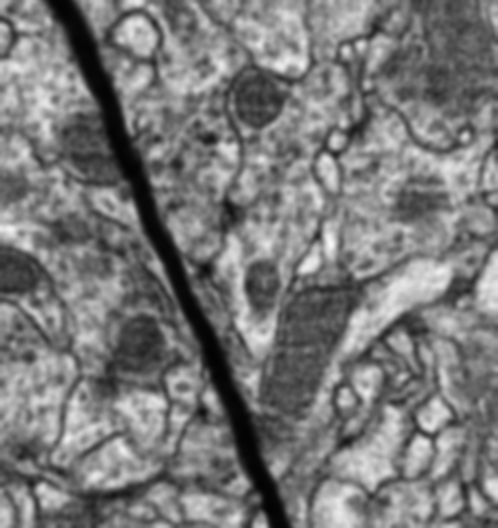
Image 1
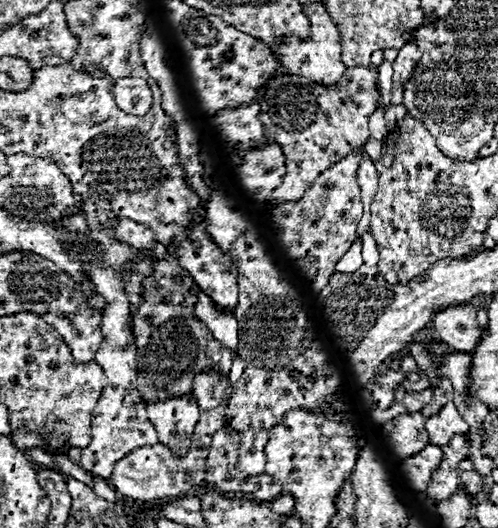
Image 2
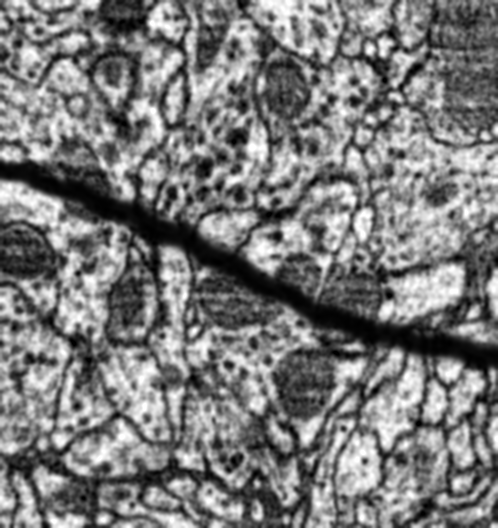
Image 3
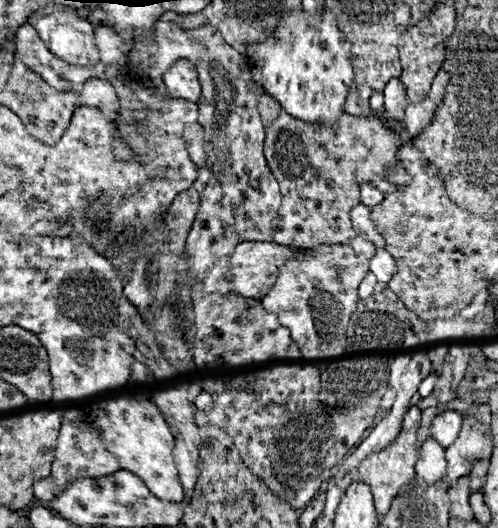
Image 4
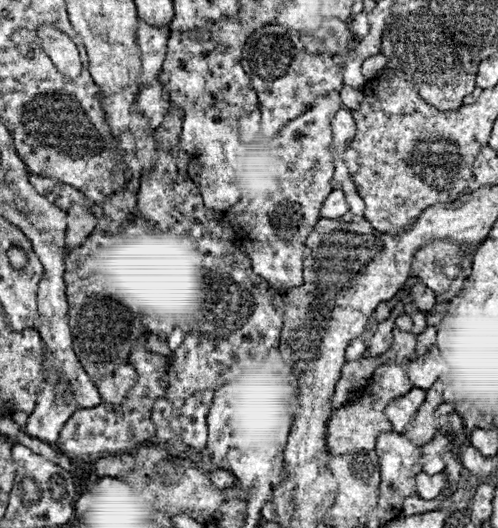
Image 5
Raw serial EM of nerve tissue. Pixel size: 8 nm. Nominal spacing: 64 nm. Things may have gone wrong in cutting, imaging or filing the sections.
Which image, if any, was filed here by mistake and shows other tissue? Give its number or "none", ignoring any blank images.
none

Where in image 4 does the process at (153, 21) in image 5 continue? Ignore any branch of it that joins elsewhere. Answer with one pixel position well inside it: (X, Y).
(183, 81)

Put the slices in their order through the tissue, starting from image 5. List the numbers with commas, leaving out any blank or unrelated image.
5, 2, 1, 3, 4

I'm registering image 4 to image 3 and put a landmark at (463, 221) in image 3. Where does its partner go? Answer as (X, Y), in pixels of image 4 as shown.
(487, 275)

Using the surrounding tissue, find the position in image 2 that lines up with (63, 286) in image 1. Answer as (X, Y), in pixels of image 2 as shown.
(91, 295)

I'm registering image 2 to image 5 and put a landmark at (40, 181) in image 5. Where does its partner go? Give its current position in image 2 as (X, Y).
(97, 217)

